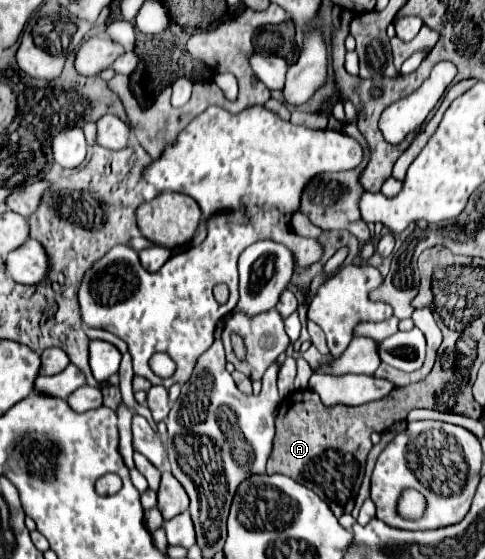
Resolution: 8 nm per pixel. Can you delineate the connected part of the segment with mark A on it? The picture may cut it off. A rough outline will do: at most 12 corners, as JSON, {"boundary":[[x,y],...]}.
{"boundary":[[454,362],[362,406],[282,400],[268,474],[350,514],[370,434],[436,408]]}

